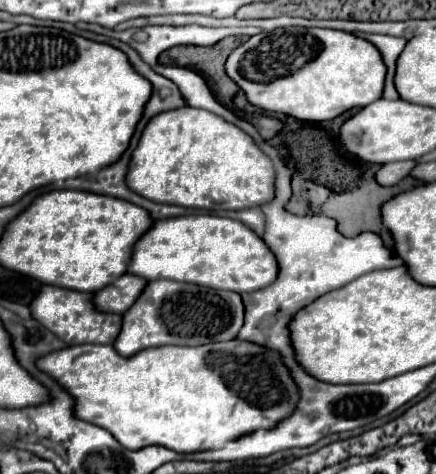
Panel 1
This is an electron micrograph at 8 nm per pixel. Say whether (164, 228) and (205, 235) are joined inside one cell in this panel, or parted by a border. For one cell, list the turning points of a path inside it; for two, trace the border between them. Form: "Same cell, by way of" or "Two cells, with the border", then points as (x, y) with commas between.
Same cell, by way of (179, 224)

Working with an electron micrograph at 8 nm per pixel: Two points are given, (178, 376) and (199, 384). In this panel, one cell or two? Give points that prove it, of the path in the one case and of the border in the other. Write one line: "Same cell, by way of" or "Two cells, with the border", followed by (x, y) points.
Same cell, by way of (189, 377)

